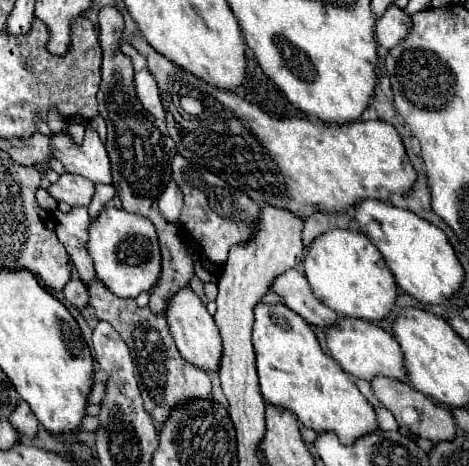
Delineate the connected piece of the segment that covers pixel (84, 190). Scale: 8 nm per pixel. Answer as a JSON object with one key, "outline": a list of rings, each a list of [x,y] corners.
{"outline":[[[62,174],[60,180],[48,188],[48,192],[58,202],[68,202],[70,206],[88,206],[94,196],[94,184],[84,176]]]}

